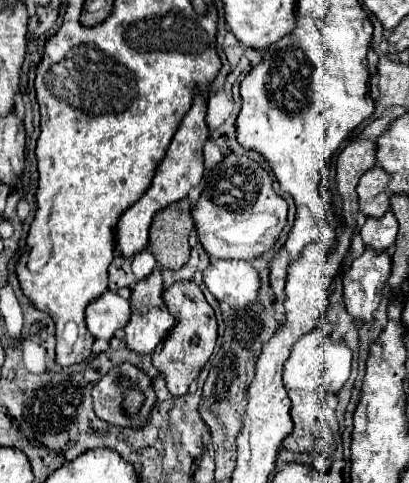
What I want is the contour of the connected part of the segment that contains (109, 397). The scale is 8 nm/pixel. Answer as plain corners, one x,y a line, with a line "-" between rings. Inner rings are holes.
122,363
118,367
112,367
108,375
104,375
92,389
92,401
94,401
94,411
102,419
110,419
114,425
122,427
142,427
144,421
150,417
150,409
156,401
156,395
152,391
152,379
144,375
140,369
136,369
130,363
-
118,375
134,375
134,387
140,387
140,393
146,395
146,401
142,403
138,415
130,417
122,409
122,387
120,387
120,377

